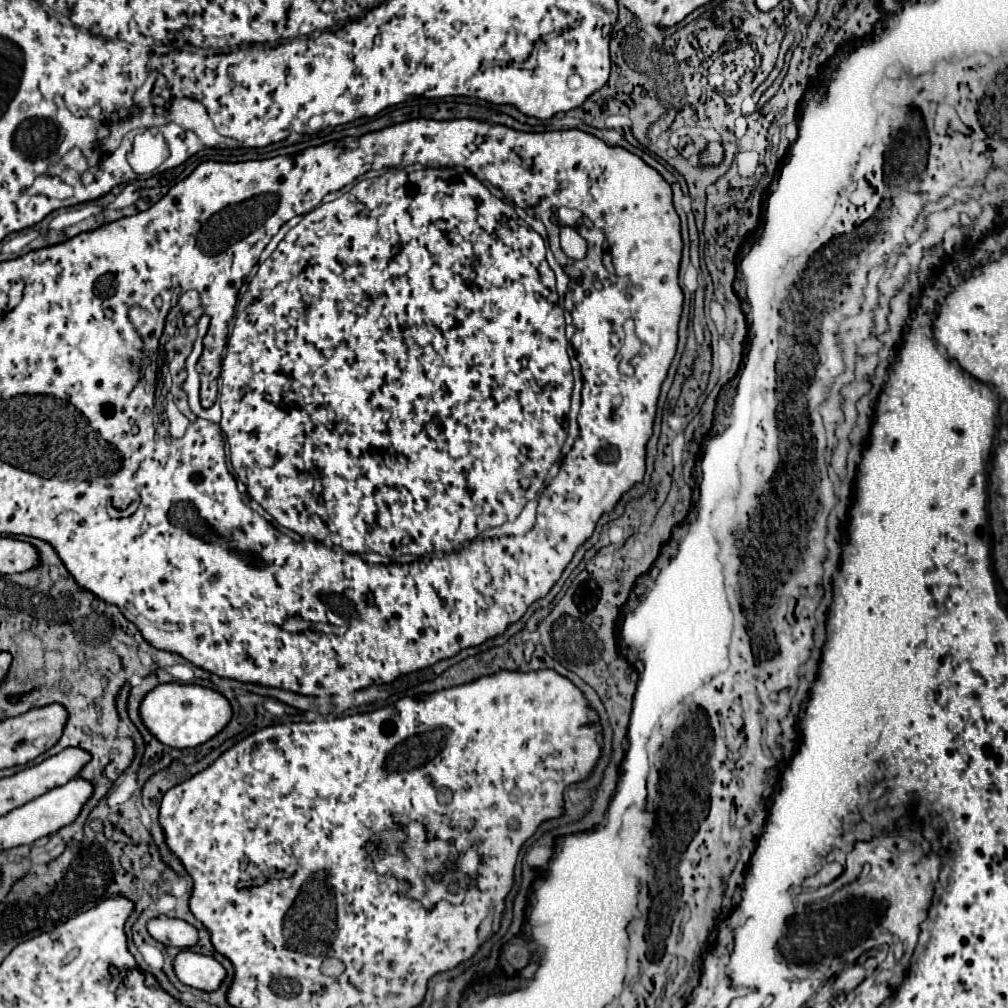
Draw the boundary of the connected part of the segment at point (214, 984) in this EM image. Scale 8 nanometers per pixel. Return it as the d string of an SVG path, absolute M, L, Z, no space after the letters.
M191 950L177 954L175 974L183 984L201 992L215 992L227 976L225 968L215 958L195 954Z

